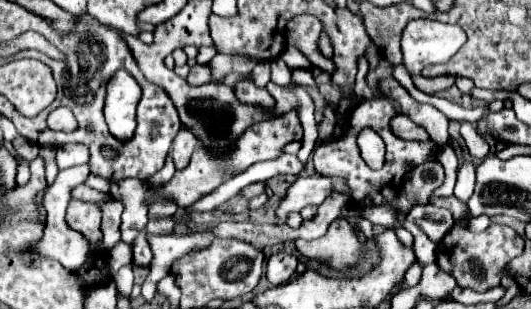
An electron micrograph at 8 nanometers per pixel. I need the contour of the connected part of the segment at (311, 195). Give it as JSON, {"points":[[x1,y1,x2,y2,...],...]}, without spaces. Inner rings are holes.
{"points":[[299,176,289,188,285,200,277,208,277,222,285,222,285,214,299,212,303,206,321,204,333,192,333,178,323,176]]}

